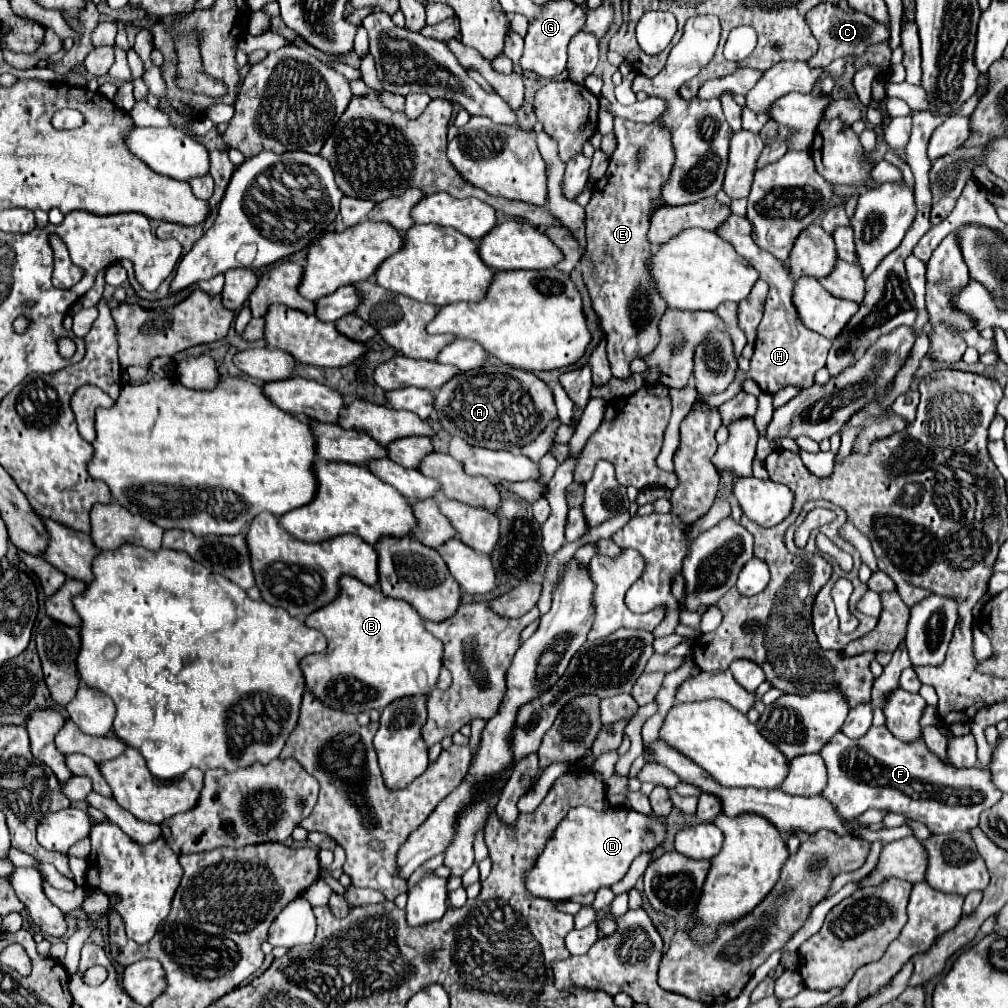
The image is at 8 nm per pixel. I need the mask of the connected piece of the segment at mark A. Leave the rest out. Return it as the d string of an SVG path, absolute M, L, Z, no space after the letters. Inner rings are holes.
M494 364L458 372L454 380L442 384L442 388L434 394L434 410L440 426L448 434L490 450L520 450L530 444L556 416L550 386L546 386L532 372Z

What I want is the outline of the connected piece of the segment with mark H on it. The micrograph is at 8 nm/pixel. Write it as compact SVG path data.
M730 214L726 224L722 224L722 228L714 230L718 236L722 236L722 240L730 242L734 246L734 250L744 256L746 260L750 260L750 264L754 264L754 268L760 272L762 280L766 280L770 284L770 292L766 298L766 308L764 308L764 318L758 326L758 338L754 344L754 356L750 360L750 372L748 374L738 374L736 382L730 384L730 388L722 394L710 396L704 402L712 404L712 406L722 406L726 400L730 400L738 390L740 390L740 382L744 378L752 378L764 392L778 392L784 386L800 386L800 388L808 388L814 384L814 374L826 364L826 354L832 346L830 340L826 340L824 336L808 330L800 320L798 314L794 310L792 304L792 280L786 272L786 268L782 266L780 260L774 260L774 256L770 256L770 252L762 250L754 240L752 240L752 228L750 222L746 218L740 218L736 214Z

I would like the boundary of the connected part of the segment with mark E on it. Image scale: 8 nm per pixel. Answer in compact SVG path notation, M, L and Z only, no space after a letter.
M614 117L614 134L618 140L616 152L610 156L608 172L602 180L596 182L596 190L592 192L590 204L586 206L586 252L580 262L580 270L584 282L588 286L594 310L602 322L602 328L608 334L608 360L612 366L612 374L616 378L630 376L630 360L642 358L654 350L660 340L658 322L666 310L664 300L654 292L652 280L646 270L646 258L652 254L650 244L646 240L648 232L648 218L652 210L652 200L658 200L662 184L668 180L672 164L674 164L674 148L670 142L670 132L662 124L653 122L643 124Z

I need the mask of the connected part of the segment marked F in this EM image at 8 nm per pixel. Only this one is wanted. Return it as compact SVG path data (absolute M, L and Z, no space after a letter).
M872 726L858 740L836 732L820 756L828 770L828 784L820 796L826 796L844 820L876 808L924 822L932 834L970 832L980 812L1002 798L1002 792L990 782L988 770L944 764L936 760L938 756L934 756L924 740L902 742L890 736L886 726Z

